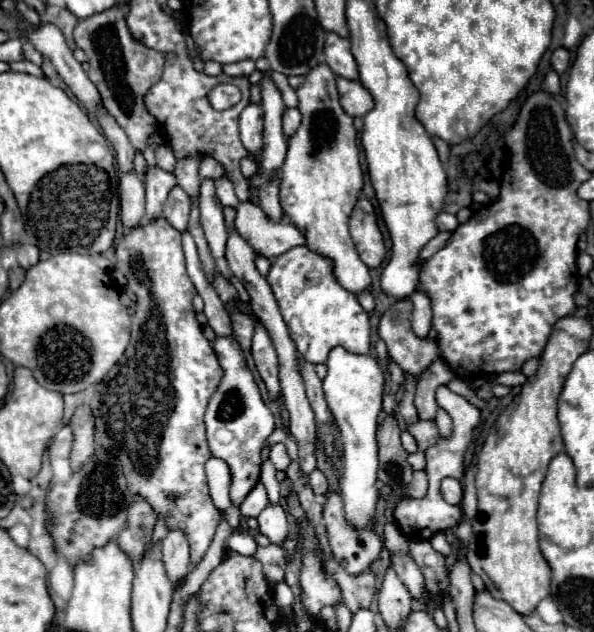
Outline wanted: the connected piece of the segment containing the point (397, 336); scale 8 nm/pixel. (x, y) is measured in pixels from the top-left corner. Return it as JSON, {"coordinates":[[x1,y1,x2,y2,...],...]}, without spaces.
{"coordinates":[[411,300,395,302,379,324,379,336,385,340,389,356,403,372,419,376,431,362,441,358,437,342,417,338,411,330]]}

